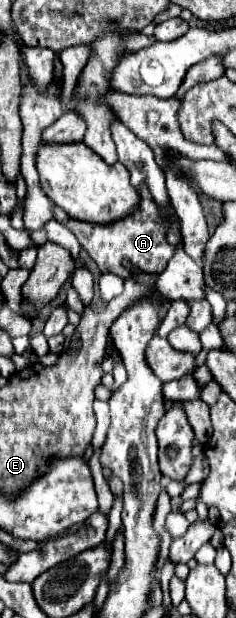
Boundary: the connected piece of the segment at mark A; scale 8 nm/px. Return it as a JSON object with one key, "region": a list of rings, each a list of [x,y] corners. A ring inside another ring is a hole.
{"region":[[[140,185],[138,191],[140,191],[140,197],[142,197],[142,203],[140,203],[138,211],[134,215],[128,215],[126,219],[120,219],[118,223],[106,225],[106,227],[92,225],[92,223],[80,223],[80,221],[70,219],[62,209],[58,209],[58,207],[52,209],[54,219],[58,223],[66,225],[78,237],[80,245],[98,263],[102,273],[110,271],[110,273],[120,275],[122,279],[128,279],[130,271],[122,267],[124,259],[128,259],[132,265],[140,267],[146,273],[160,273],[160,271],[164,271],[166,263],[170,261],[170,257],[174,253],[174,249],[166,241],[166,223],[164,223],[164,217],[160,213],[160,207],[154,203],[150,191],[144,185]]]}

